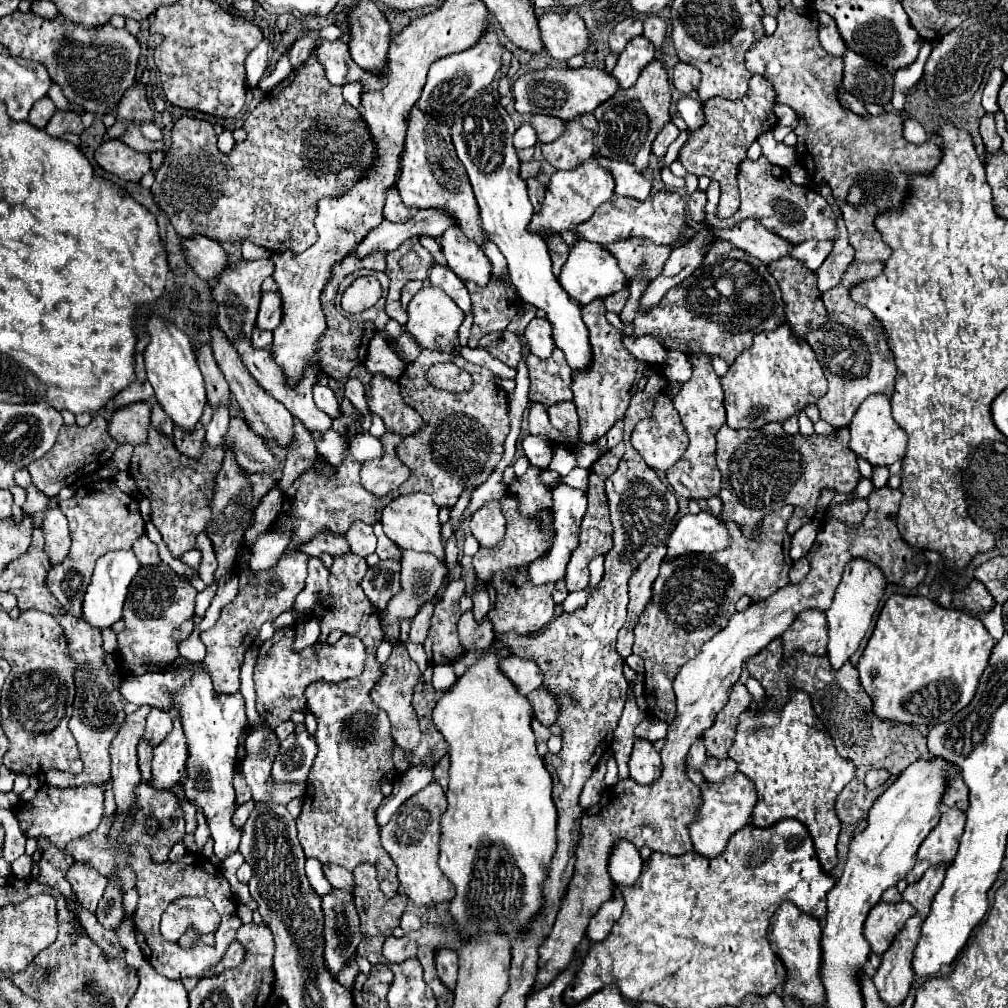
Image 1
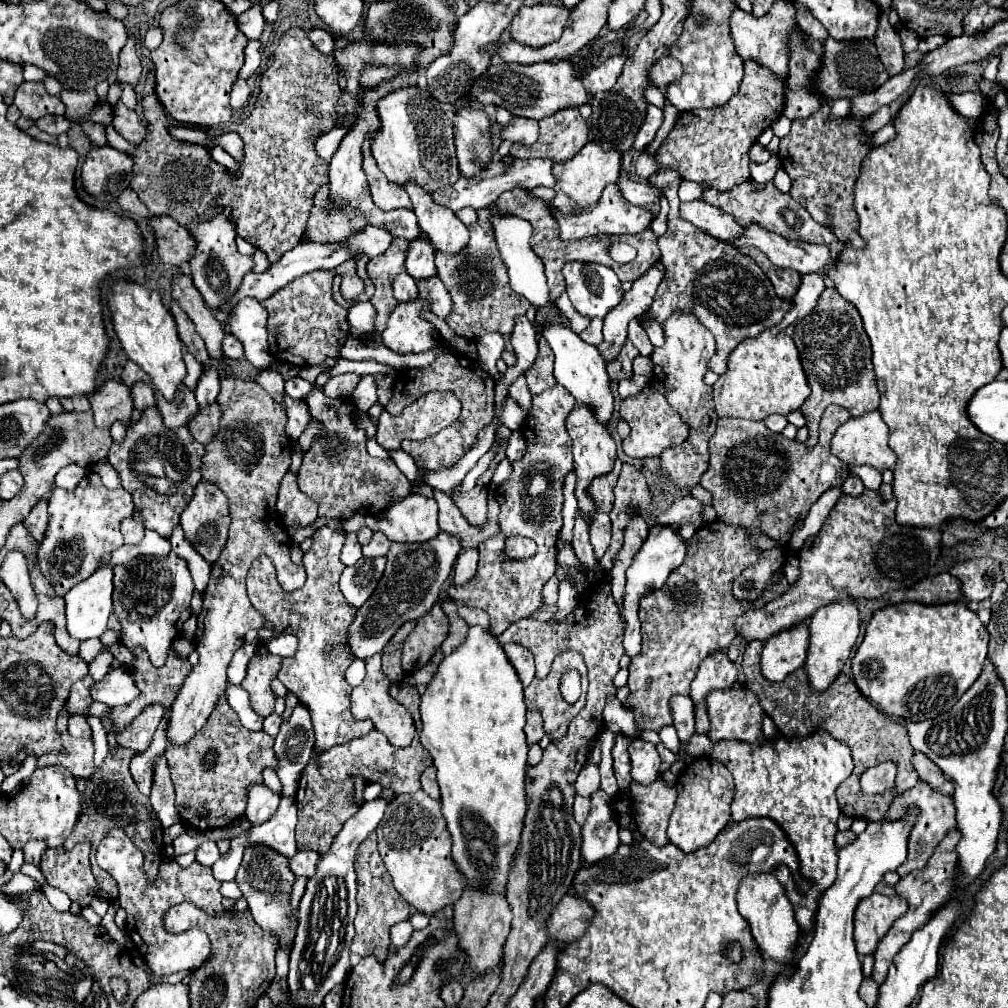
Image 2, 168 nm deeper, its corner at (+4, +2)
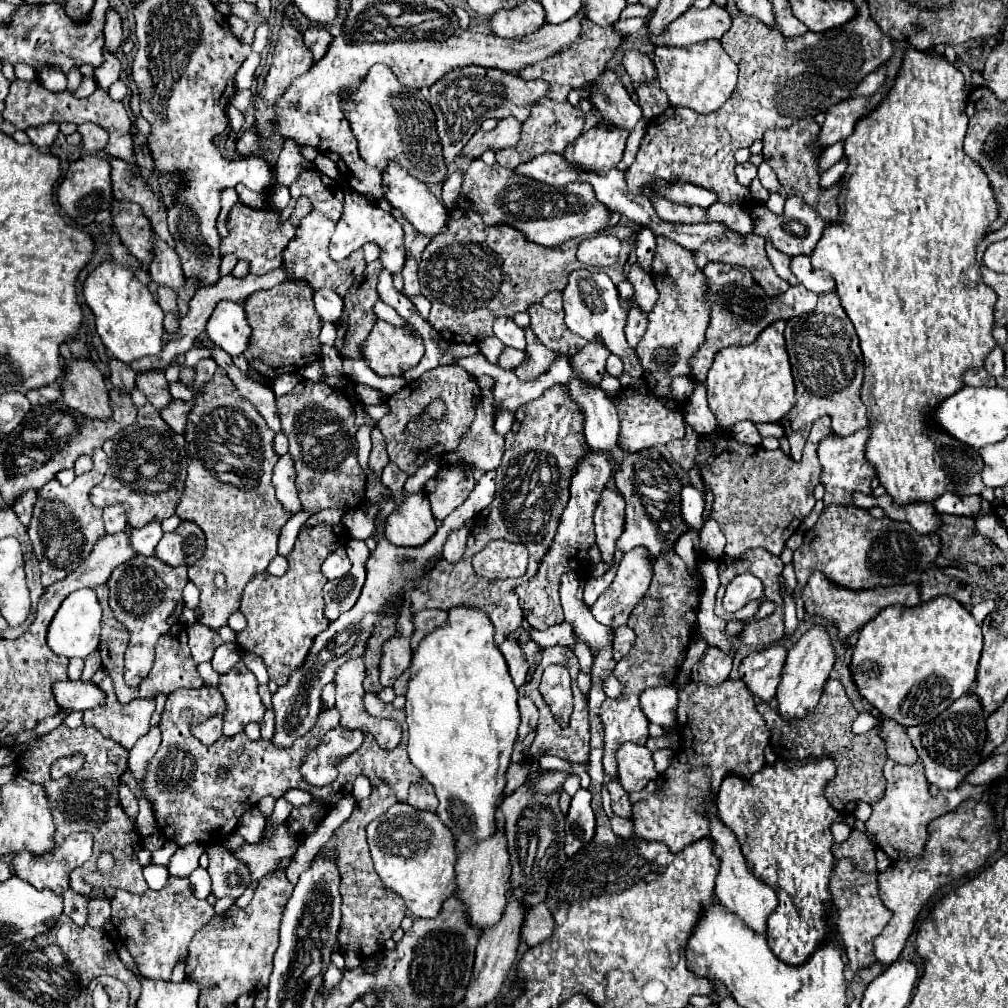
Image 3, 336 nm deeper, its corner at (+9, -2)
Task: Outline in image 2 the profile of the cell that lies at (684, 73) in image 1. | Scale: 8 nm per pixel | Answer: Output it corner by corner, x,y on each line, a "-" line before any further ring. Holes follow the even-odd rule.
665,54
659,62
653,64
649,82
653,86
657,86
657,88
665,88
671,82
677,82
681,76
683,76
683,68
679,66
679,62
675,58
671,58
671,56

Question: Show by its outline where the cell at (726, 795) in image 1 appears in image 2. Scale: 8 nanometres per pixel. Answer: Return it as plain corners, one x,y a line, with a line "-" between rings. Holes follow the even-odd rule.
701,756
693,760
677,778
677,804
669,820
667,836
683,852
695,852
709,846
715,836
731,822
731,802
735,796
735,782
729,770
715,758

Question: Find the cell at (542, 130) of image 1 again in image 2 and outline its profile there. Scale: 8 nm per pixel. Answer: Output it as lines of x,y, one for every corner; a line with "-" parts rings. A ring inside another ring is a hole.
511,118
511,122
499,134
503,140
533,144
539,138
539,122
529,118

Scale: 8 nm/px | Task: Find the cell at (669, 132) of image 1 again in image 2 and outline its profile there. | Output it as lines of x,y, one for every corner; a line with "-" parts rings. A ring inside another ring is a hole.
649,106
647,108
647,118
645,118
645,122
643,122
637,138
635,138
635,146
633,148
635,150
647,148
653,142
653,138
657,134
657,130
661,128
661,124
663,124
663,110
655,108
655,106

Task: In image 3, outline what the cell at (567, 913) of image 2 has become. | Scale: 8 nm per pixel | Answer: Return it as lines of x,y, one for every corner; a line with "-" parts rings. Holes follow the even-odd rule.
542,904
526,912
524,926
520,930
520,938
526,946
538,946
546,938
550,938
552,930
554,930
554,920
550,916
550,910

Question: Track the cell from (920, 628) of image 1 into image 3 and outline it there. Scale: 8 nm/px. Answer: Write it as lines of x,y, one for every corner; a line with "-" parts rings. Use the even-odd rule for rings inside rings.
934,598
918,606
890,606
872,618
858,634
852,654
852,676
860,694
886,718
902,726
918,726
942,714
954,700
968,692
976,678
976,666
982,652
982,630
972,614
954,598

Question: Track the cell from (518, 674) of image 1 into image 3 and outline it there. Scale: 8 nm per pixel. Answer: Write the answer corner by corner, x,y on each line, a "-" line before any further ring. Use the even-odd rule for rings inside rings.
504,640
500,644
500,652
504,654
506,658
506,664
508,664
508,672
514,680
514,686
520,688
524,684
524,678
526,678
526,670
528,670
528,658
526,654
522,652
522,648
518,646
516,640

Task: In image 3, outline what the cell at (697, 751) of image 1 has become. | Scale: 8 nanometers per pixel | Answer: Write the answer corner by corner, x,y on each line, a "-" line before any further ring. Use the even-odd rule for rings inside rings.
656,686
650,690
642,690
640,706
652,724
658,724
662,728
670,728
676,724
678,696
674,688

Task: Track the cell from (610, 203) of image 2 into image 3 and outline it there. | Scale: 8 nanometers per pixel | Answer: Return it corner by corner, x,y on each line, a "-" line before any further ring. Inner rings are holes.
480,158
472,160
470,168
464,172
462,196
466,196
472,208
482,214
486,224
514,226
528,242
538,242
548,248
560,246
576,236
594,236
598,230
608,228
610,212
596,200
590,184
574,182
570,186
550,186
498,164
488,166

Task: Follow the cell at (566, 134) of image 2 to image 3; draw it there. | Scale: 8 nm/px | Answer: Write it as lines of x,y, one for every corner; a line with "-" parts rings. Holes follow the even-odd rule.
540,98
534,104
534,110
530,112
530,118
522,124
522,134
520,134
520,142
514,148
504,148
496,152
496,162
508,170
514,170
518,164
528,162
530,158
538,156
538,154
546,154
546,152
556,152
562,154
564,148
574,142
574,138
578,138
584,130
584,112
576,106
570,106
568,102
550,102
548,98

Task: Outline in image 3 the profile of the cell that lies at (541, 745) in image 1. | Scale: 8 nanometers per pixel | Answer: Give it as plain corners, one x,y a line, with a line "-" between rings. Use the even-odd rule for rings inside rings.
520,696
518,698
518,710
520,710
520,728
518,728
518,738
524,738
530,730
536,730
538,724
538,710
534,706
534,702
530,702
530,698

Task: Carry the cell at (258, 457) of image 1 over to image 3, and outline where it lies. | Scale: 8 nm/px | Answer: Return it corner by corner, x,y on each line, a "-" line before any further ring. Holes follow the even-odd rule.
170,400
170,406
166,406
166,410
160,410
162,420
166,420
166,424
182,434
184,426
186,426
186,416
190,412
190,402
182,402
182,400

